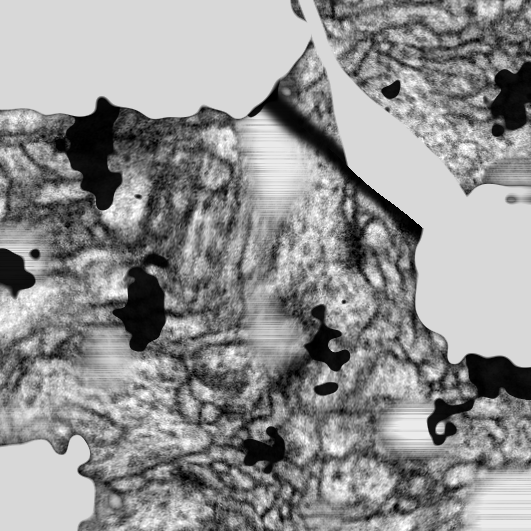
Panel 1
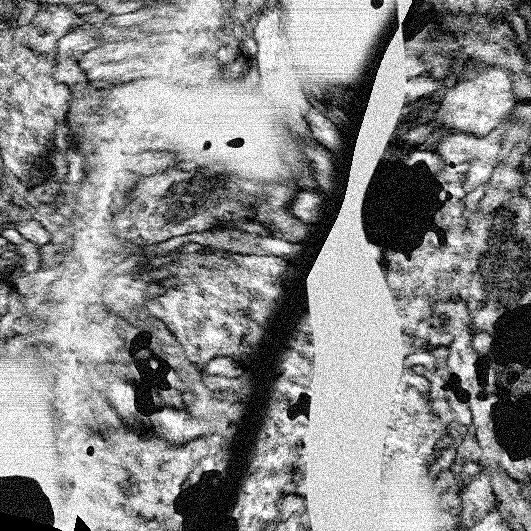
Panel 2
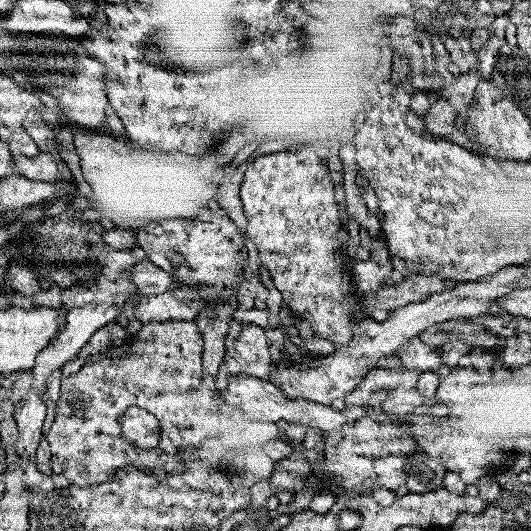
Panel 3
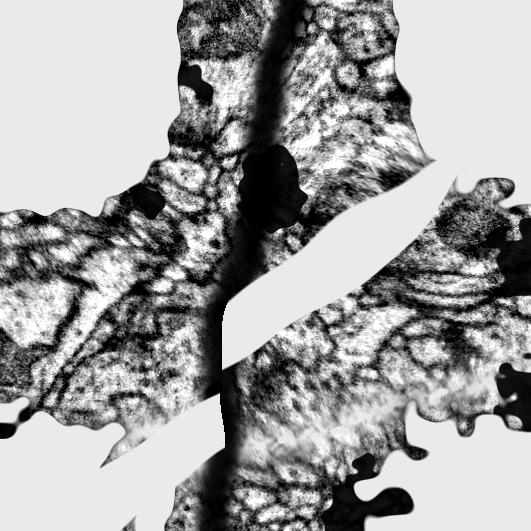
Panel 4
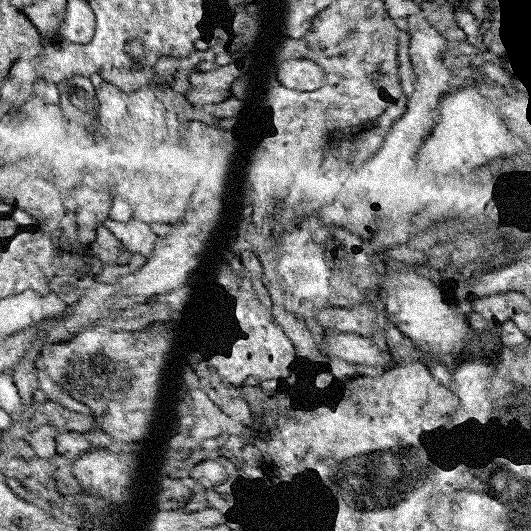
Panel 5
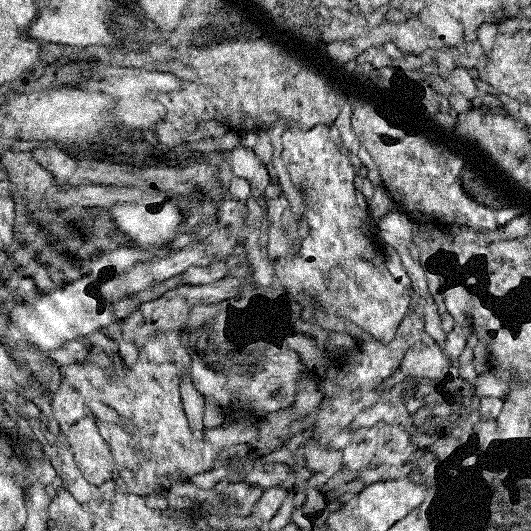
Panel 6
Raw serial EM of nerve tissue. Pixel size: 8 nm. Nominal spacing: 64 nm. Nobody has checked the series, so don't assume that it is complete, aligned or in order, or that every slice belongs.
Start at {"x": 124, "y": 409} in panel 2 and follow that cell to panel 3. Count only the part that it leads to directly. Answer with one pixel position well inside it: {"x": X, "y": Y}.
{"x": 428, "y": 382}

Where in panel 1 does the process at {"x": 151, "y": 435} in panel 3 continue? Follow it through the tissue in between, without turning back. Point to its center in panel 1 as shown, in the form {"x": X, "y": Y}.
{"x": 94, "y": 426}

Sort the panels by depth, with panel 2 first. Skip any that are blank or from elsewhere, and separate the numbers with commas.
2, 6, 1, 4, 5, 3

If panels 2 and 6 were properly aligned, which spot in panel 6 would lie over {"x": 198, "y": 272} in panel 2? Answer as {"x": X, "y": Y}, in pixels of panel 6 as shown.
{"x": 333, "y": 315}

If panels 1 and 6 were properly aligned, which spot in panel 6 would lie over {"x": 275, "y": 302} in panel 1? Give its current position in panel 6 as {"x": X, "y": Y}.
{"x": 308, "y": 289}

